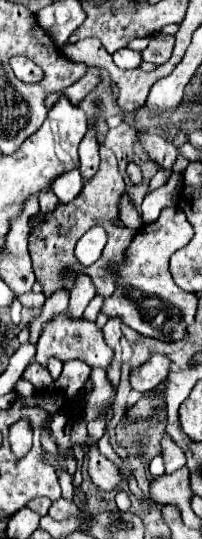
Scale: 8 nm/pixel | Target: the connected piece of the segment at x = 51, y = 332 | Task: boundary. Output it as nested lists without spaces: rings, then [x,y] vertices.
[[[63,314],[63,316],[55,316],[51,322],[47,322],[43,326],[43,334],[41,334],[39,342],[37,342],[37,354],[35,354],[37,364],[47,368],[51,356],[59,358],[61,362],[81,360],[81,362],[85,362],[91,368],[95,368],[95,366],[107,368],[111,358],[113,358],[113,350],[105,344],[103,332],[95,326],[95,322],[87,322],[85,318],[71,320],[67,314]]]

